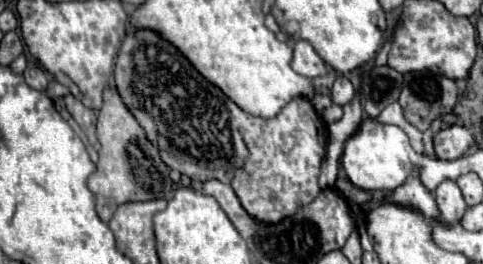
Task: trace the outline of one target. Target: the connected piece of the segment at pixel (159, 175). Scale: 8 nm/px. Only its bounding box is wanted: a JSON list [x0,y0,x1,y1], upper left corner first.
[87,89,169,223]

